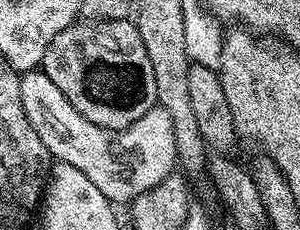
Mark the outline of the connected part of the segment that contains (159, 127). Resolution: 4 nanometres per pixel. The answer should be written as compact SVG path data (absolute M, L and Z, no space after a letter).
M41 69L22 72L19 84L25 113L47 151L51 152L52 160L81 169L112 204L130 204L132 199L153 189L153 185L165 181L176 170L173 121L165 108L157 105L149 109L141 121L133 121L133 125L123 131L114 131L85 121L85 117L69 105L65 93L61 93Z

